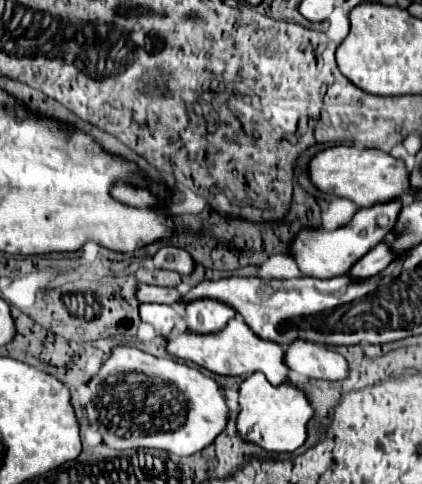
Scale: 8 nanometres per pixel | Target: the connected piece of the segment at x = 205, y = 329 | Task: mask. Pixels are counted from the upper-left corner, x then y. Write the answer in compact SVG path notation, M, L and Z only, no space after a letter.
M196 299L186 305L186 315L188 329L196 333L216 333L236 315L236 311L216 299Z

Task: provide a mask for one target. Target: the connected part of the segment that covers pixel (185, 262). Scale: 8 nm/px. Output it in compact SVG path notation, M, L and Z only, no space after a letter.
M172 245L162 247L152 261L156 269L170 269L180 275L190 275L194 271L194 259L190 257L190 253Z

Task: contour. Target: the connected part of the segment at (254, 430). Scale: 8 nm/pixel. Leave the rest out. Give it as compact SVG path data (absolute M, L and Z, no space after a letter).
M262 373L250 375L240 385L240 407L242 411L236 425L242 439L260 445L266 451L294 451L302 447L308 437L308 421L314 417L314 409L302 389L290 381L274 387Z

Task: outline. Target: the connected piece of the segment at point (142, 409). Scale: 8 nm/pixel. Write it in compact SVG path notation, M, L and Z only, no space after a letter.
M126 345L114 347L88 387L92 391L88 419L100 431L104 443L120 451L154 447L176 455L194 455L226 429L230 415L224 409L226 399L216 381L202 375L196 367L172 359L158 359Z

